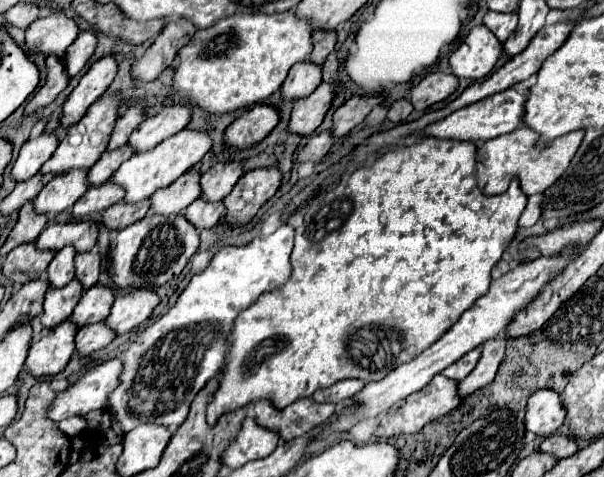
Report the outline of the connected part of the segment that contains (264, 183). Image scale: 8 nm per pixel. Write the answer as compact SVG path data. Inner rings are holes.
M264 167L248 171L238 179L228 197L224 197L224 223L228 227L244 227L258 213L258 209L280 187L280 171L276 167Z

